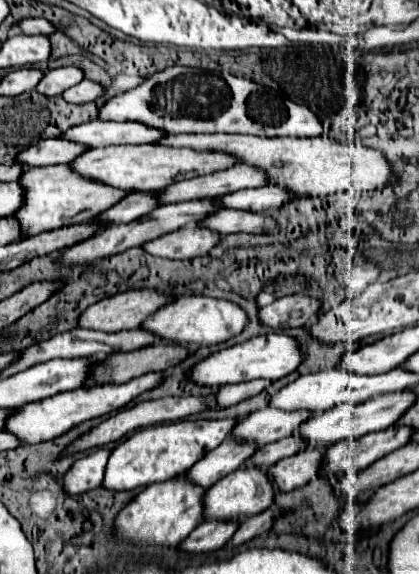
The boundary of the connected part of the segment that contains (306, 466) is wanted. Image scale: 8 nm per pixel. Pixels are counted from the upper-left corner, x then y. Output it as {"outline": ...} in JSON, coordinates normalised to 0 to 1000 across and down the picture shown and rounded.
{"outline":[[[730,782],[711,793],[663,803],[644,814],[654,845],[668,855],[702,855],[706,848],[726,848],[759,831],[759,800],[768,800],[768,786]]]}

